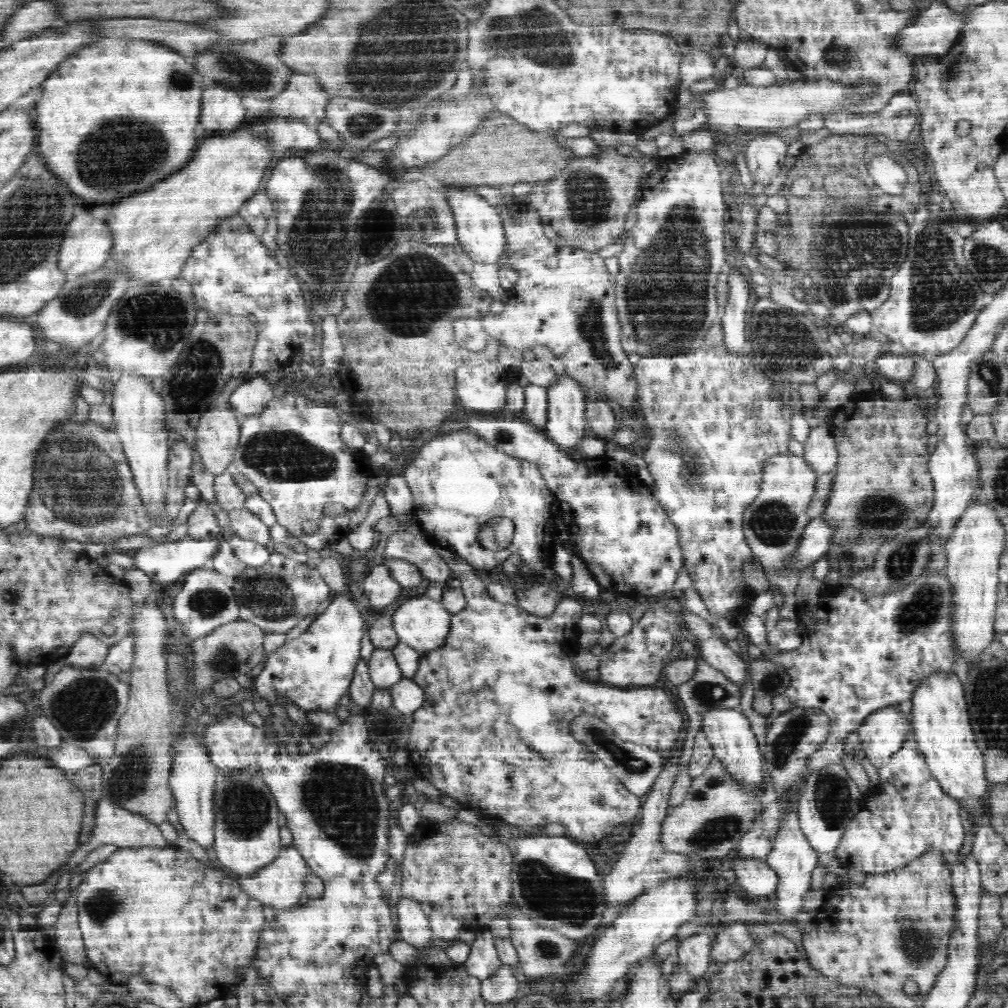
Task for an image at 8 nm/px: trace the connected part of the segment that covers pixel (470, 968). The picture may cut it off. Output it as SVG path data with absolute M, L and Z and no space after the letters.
M488 928L475 933L475 938L470 943L470 954L463 963L466 971L484 980L502 966L498 951L494 946L494 937Z

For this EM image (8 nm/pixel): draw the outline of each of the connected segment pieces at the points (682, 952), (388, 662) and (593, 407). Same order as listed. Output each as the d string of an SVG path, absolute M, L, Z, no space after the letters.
M708 932L687 935L678 946L679 964L695 979L704 980L713 971L710 962L710 948L714 937Z
M375 648L370 662L369 675L377 689L389 690L402 680L402 672L395 660L393 649Z
M598 397L589 398L585 415L589 422L588 433L590 435L598 436L605 441L614 436L615 430L618 428L616 416L606 400Z

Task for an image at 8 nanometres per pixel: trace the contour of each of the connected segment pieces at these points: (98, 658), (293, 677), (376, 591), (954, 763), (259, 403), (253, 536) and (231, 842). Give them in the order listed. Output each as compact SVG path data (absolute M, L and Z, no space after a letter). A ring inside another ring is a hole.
M84 633L81 638L70 648L70 654L66 656L65 661L74 666L83 666L88 668L101 668L108 655L110 646L101 640L98 640L92 634Z
M332 593L324 612L314 618L312 624L296 639L290 639L274 654L268 655L268 662L254 678L254 691L268 704L288 700L302 710L336 712L340 698L346 694L361 660L363 620L360 610L349 596Z
M377 558L372 560L364 579L364 593L370 599L373 611L396 602L403 589L390 574L390 568L380 564Z
M934 671L911 694L911 730L924 754L930 774L940 783L942 790L962 807L966 821L972 826L980 814L980 800L986 802L990 784L985 777L983 752L976 744L972 730L964 682L952 671ZM969 812L976 812L968 815Z
M252 378L250 382L246 382L246 384L242 384L242 386L238 386L234 390L234 394L230 396L230 402L234 402L234 410L240 412L240 414L246 414L246 416L258 414L270 400L276 398L282 392L281 388L280 392L274 392L274 390L276 388L268 380L264 380L264 378Z
M244 506L229 510L228 513L235 536L257 542L260 545L270 546L270 527L266 526L266 523L262 523L257 514Z
M236 769L233 773L222 775L218 774L215 780L214 797L214 836L213 852L220 864L230 872L236 872L236 877L253 875L263 866L270 864L280 852L280 824L278 824L278 808L276 799L270 792L270 787L266 785L260 775L250 775L242 769Z

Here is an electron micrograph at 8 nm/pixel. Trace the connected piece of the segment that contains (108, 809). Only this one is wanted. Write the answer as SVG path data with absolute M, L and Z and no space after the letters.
M102 798L97 805L95 827L91 832L92 834L88 846L80 846L80 848L78 848L78 854L74 854L74 858L70 858L68 864L78 864L78 862L82 862L84 856L86 856L88 852L104 844L115 844L116 846L119 846L119 848L143 846L164 848L169 846L166 838L162 835L158 824L150 821L150 818L144 817L144 815L140 813L126 810L124 807L119 807L110 800L104 798Z

